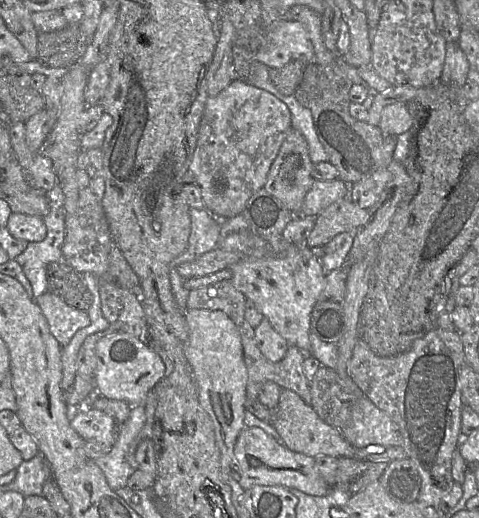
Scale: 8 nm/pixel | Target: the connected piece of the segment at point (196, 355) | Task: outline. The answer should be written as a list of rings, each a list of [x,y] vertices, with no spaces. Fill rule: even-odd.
[[[185,310],[189,337],[185,356],[198,386],[198,398],[214,425],[215,443],[219,451],[220,474],[237,478],[234,446],[245,427],[244,413],[247,370],[243,357],[241,336],[233,321],[221,310]]]

